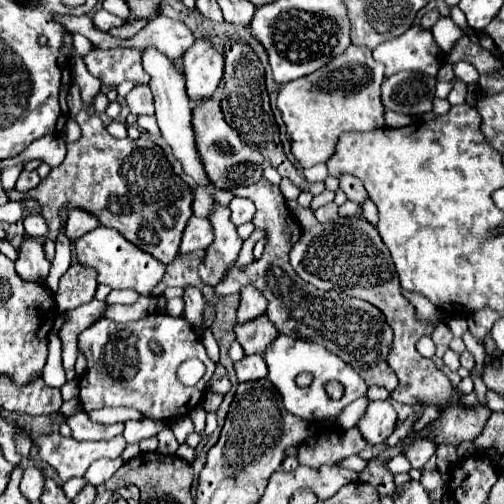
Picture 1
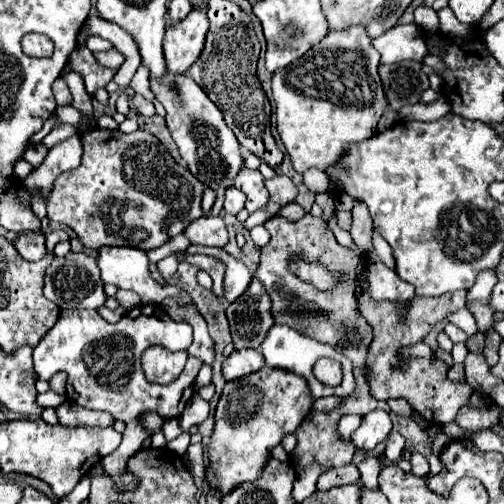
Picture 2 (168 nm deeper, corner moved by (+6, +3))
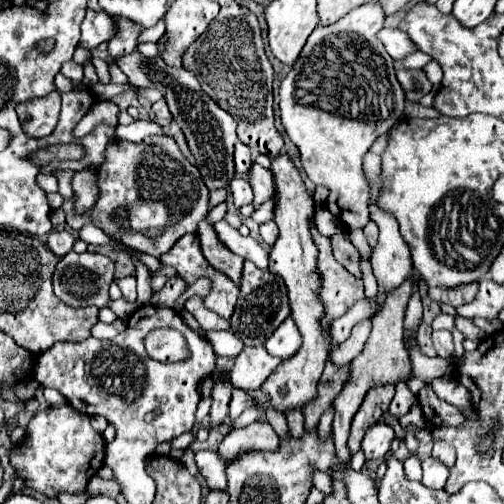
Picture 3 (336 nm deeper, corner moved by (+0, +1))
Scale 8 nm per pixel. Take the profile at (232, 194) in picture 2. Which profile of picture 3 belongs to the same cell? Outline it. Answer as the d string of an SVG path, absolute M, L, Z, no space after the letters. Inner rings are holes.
M234 177L234 179L230 181L230 193L232 193L234 205L236 205L238 209L240 209L242 205L252 203L252 187L250 187L250 183L246 183L244 179Z

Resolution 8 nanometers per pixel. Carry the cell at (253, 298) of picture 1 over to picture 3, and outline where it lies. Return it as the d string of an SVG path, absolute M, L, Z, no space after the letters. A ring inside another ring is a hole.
M202 221L198 225L198 237L200 237L200 247L202 247L202 253L206 257L206 261L216 267L218 271L226 273L236 285L240 285L242 281L242 265L244 265L244 259L234 255L228 247L224 247L222 243L218 243L218 237L214 235L214 229L212 225L208 225L206 221Z

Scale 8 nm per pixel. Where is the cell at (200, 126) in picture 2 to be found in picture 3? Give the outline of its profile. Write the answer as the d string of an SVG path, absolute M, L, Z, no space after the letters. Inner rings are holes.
M140 51L126 55L126 59L116 59L116 63L126 73L132 85L148 87L148 89L156 85L156 89L164 95L164 101L168 103L174 121L178 123L178 127L182 129L188 141L188 147L196 159L196 165L200 169L206 187L210 191L228 187L228 183L236 177L236 167L234 167L234 143L238 139L236 121L200 89L194 71L186 71L184 67L168 67L160 57L148 61L146 57L142 57Z

